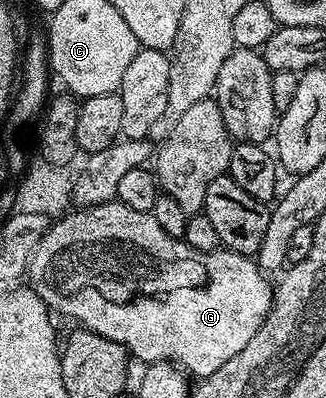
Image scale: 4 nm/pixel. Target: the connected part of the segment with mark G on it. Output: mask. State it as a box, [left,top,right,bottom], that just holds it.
[27,199,274,379]

